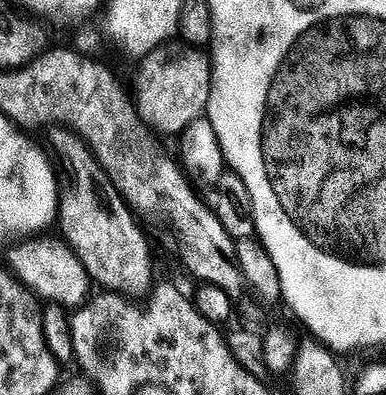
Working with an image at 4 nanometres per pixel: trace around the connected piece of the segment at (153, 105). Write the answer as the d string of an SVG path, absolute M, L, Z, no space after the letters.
M171 41L164 47L158 47L152 53L148 53L141 60L142 68L138 71L138 99L136 95L136 112L139 120L143 124L146 123L150 127L155 127L158 131L163 131L166 135L174 135L174 137L181 136L182 132L186 128L190 127L198 119L203 118L206 115L206 106L210 103L210 86L212 85L212 59L209 54L201 47L188 47L181 41Z

